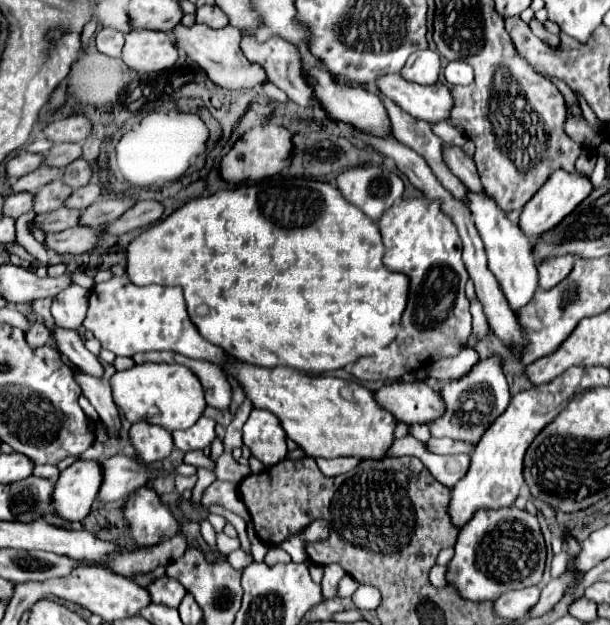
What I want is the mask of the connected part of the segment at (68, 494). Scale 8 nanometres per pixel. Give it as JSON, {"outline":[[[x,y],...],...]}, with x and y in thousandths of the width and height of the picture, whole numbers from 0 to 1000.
{"outline":[[[123,738],[100,754],[87,779],[87,814],[100,830],[136,834],[149,818],[166,776],[166,750],[159,738]]]}

